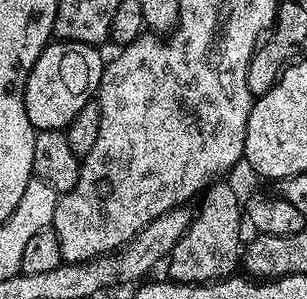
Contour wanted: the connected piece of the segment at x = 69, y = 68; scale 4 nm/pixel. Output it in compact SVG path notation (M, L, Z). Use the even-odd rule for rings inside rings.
M55 40L48 43L37 58L33 70L27 76L27 85L23 91L25 114L29 122L38 131L66 130L81 114L85 105L92 103L99 91L101 74L105 67L105 56L94 44Z

